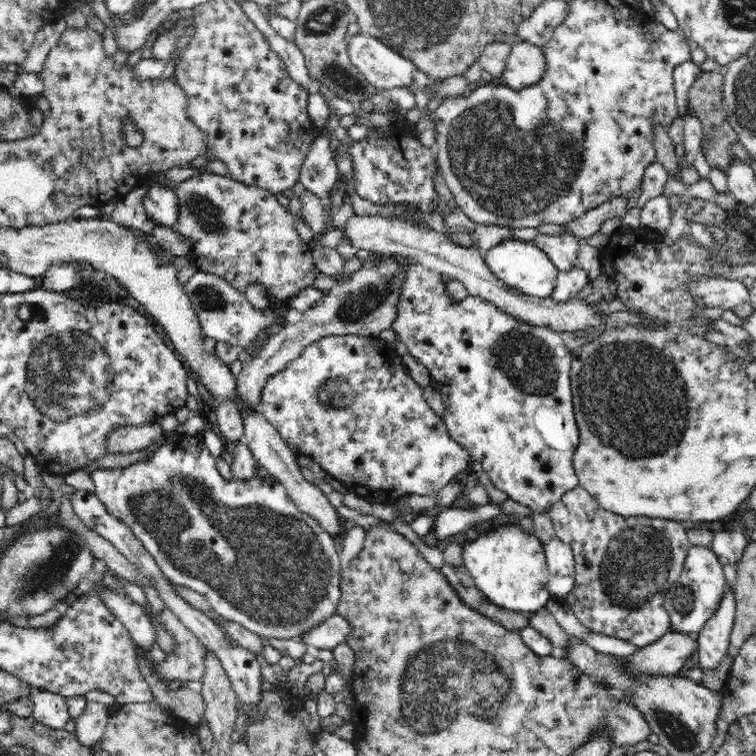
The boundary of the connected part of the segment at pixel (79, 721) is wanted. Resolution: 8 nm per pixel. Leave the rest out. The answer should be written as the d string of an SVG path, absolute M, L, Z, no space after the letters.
M87 702L82 714L75 718L75 735L80 744L91 748L100 742L107 729L110 708L100 702Z

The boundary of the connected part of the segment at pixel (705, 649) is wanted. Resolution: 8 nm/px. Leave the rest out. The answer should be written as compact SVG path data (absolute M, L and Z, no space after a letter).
M727 585L724 598L706 626L696 634L699 666L703 670L714 670L722 664L728 652L729 638L735 621L735 591Z

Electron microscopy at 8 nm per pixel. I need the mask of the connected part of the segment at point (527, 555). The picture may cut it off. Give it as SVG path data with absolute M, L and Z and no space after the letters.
M505 524L489 532L479 531L463 544L464 567L476 587L492 603L523 613L533 613L544 607L551 598L547 580L549 570L544 544L535 534L522 531L520 525Z

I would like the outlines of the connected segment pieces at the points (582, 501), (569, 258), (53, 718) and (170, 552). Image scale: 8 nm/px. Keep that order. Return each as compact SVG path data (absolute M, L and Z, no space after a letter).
M580 486L565 492L561 499L550 507L547 515L554 523L556 537L569 544L573 550L574 586L572 592L563 600L586 628L598 634L627 640L638 648L648 646L670 631L670 615L663 608L665 591L669 590L682 574L687 550L692 545L681 521L640 516L624 517L608 512Z
M539 232L532 241L542 251L546 251L559 271L568 271L579 266L580 240L576 239L574 235L570 235L570 233L542 234Z
M31 686L29 697L33 704L32 716L38 722L54 730L64 729L71 719L65 696Z
M200 435L176 436L159 446L147 461L138 461L127 467L96 469L89 476L93 480L95 493L104 503L106 511L110 516L128 525L128 528L142 541L143 547L154 557L163 575L174 585L182 585L202 594L220 617L239 624L262 638L294 639L301 638L301 634L335 614L341 597L341 564L332 535L322 529L320 523L312 520L310 515L298 509L296 503L287 495L286 487L278 480L265 479L255 474L244 482L226 481L218 471L216 457L204 445Z

